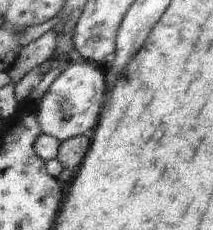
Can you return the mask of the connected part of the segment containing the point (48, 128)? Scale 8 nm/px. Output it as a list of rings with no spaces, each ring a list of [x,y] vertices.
[[[81,62],[70,64],[54,80],[40,100],[36,111],[38,123],[44,134],[54,136],[60,142],[88,134],[90,130],[98,128],[101,113],[105,110],[106,99],[106,73],[94,64]]]

